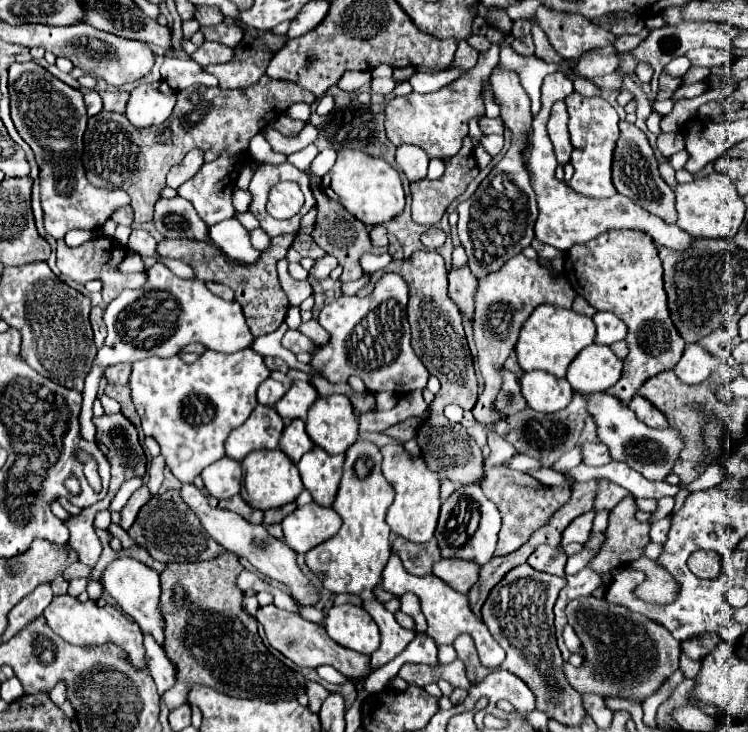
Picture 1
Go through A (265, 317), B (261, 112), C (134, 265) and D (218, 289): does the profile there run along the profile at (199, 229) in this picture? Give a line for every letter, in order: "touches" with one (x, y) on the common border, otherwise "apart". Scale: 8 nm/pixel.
A: touches (190, 239)
B: touches (153, 208)
C: apart
D: apart

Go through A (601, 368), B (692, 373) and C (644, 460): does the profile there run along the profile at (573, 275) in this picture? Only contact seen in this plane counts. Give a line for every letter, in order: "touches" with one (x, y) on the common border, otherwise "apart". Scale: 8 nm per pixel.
A: touches (618, 378)
B: touches (680, 357)
C: touches (615, 398)

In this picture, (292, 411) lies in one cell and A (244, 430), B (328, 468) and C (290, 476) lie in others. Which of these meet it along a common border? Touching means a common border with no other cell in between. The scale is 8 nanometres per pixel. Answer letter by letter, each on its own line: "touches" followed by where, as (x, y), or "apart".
A: touches (279, 415)
B: apart
C: apart

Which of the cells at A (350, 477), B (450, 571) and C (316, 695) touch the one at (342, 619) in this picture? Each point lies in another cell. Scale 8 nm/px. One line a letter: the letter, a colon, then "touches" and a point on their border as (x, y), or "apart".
A: touches (376, 625)
B: apart
C: apart

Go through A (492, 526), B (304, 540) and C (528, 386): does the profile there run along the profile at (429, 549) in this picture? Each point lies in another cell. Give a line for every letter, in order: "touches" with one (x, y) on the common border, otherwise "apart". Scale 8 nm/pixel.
A: touches (438, 548)
B: apart
C: apart

